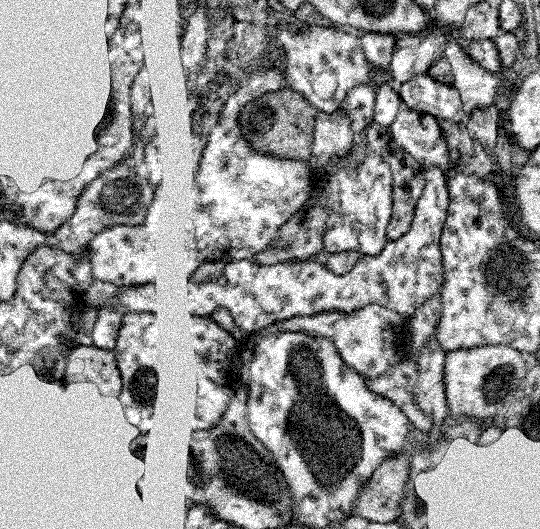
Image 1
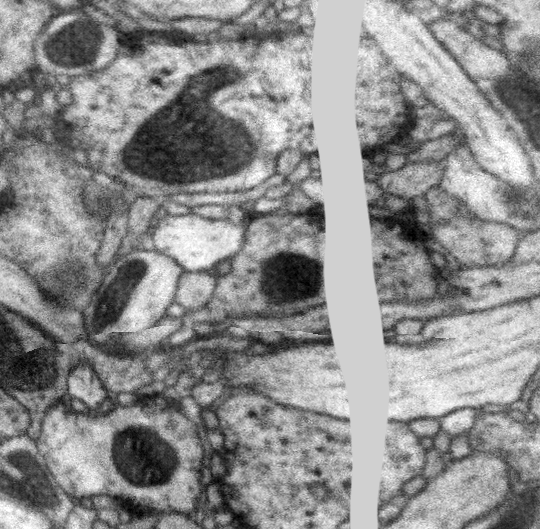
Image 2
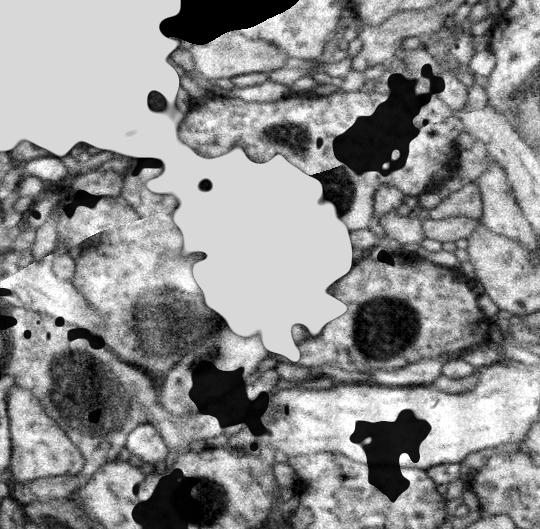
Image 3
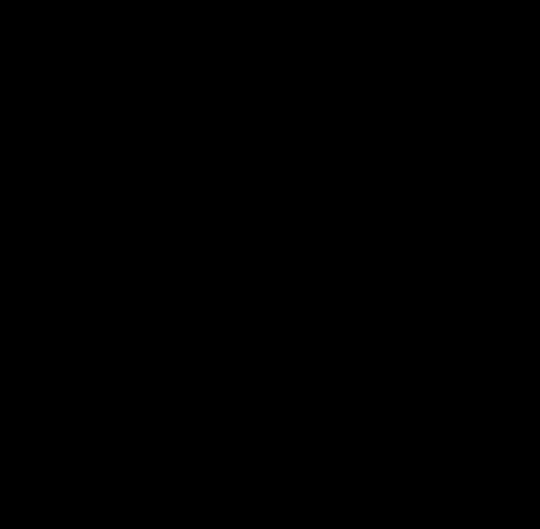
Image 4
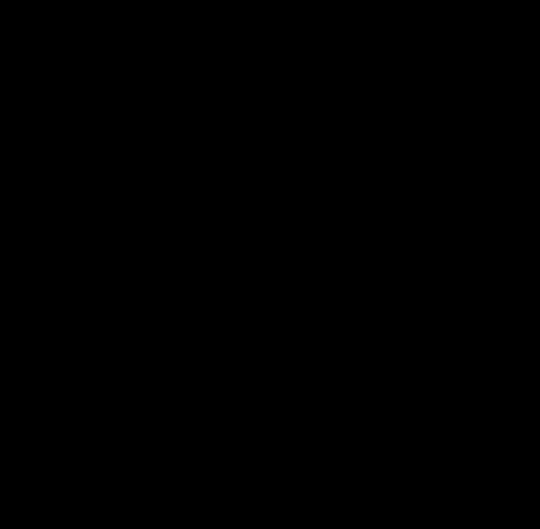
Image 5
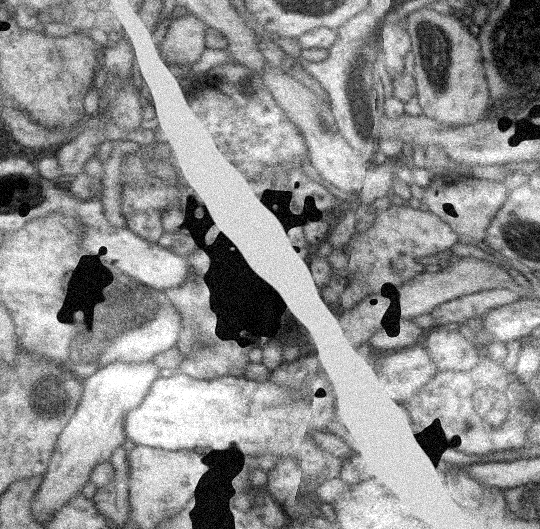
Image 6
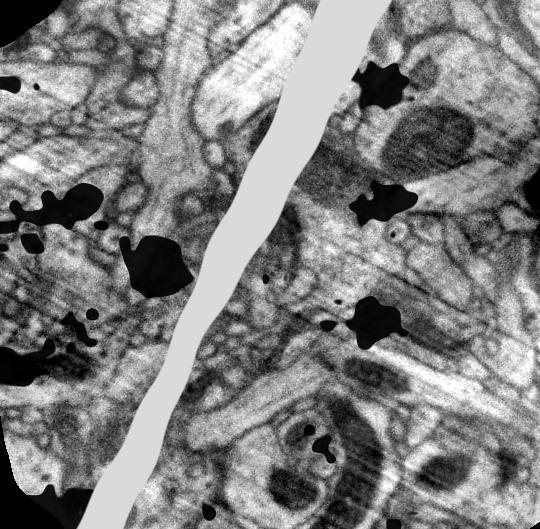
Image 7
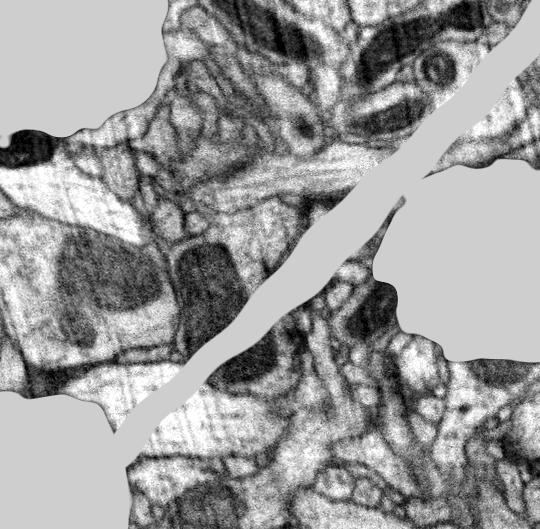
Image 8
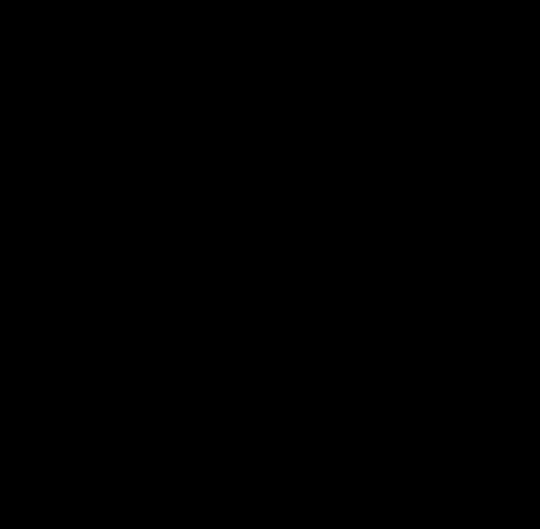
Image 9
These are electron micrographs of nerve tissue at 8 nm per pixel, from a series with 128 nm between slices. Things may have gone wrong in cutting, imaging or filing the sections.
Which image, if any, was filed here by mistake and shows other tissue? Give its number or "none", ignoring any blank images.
1

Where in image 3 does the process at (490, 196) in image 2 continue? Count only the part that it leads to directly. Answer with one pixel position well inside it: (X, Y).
(500, 213)

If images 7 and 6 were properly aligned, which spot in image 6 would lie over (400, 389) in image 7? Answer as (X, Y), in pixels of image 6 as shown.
(297, 86)

